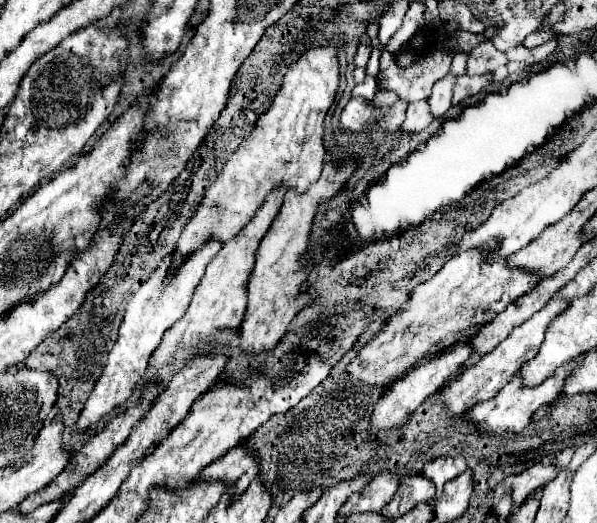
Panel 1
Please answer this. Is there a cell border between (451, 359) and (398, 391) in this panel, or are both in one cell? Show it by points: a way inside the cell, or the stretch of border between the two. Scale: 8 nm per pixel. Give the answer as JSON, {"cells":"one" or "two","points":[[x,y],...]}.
{"cells":"one","points":[[425,376]]}

